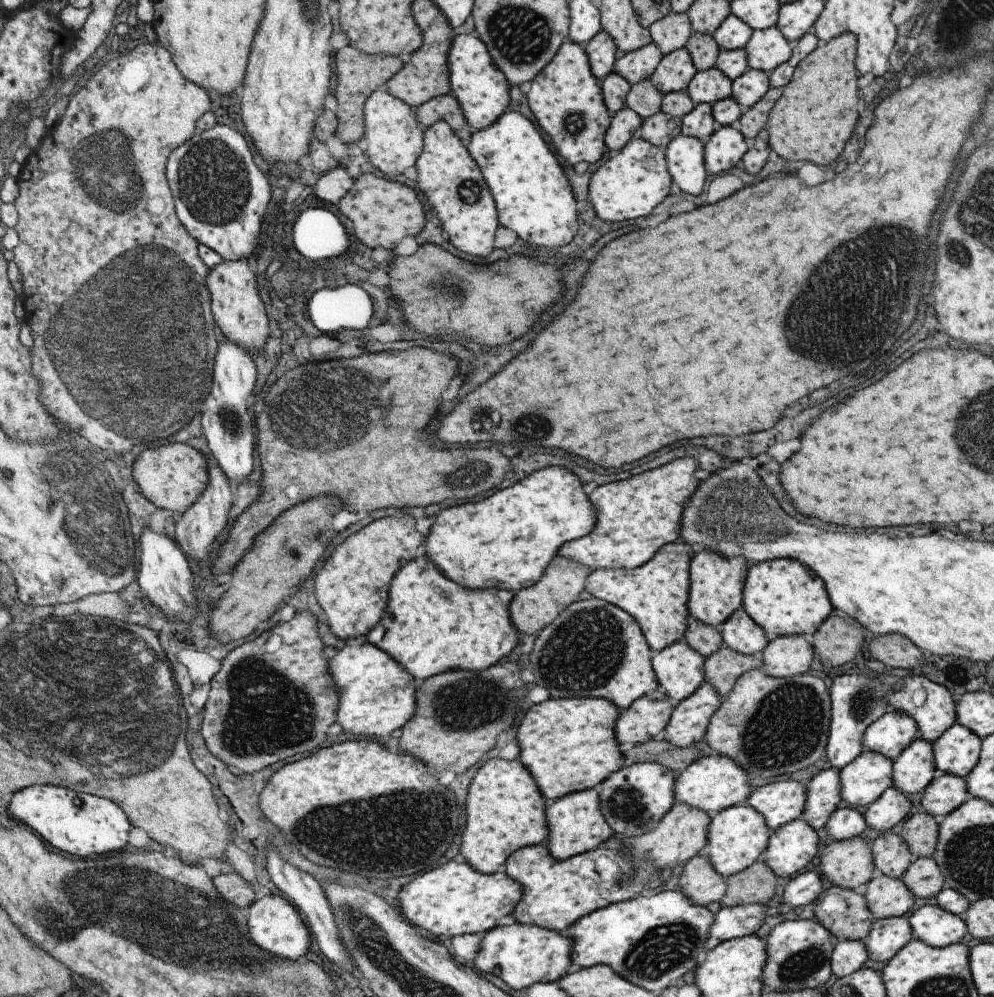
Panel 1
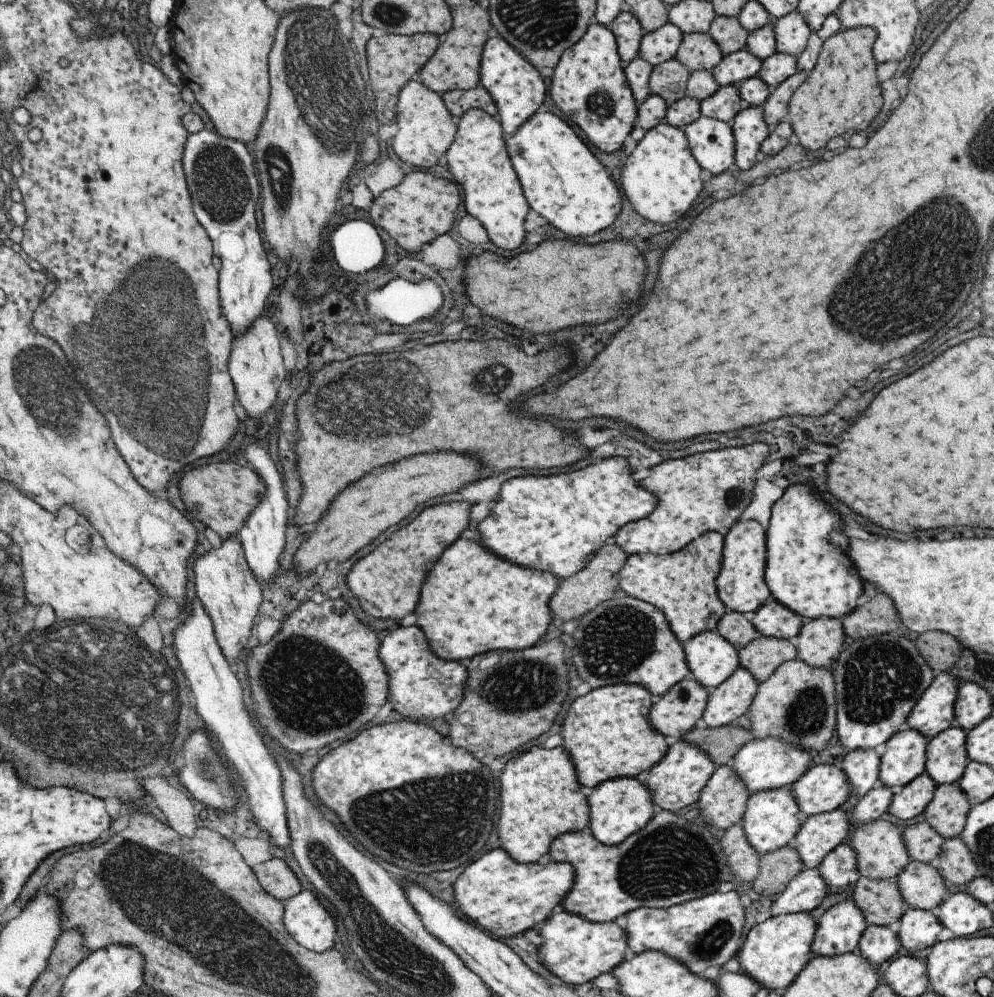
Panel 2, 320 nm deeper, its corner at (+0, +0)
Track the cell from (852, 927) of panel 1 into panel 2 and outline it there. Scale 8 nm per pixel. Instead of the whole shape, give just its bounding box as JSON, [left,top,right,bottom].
[852,877,907,927]

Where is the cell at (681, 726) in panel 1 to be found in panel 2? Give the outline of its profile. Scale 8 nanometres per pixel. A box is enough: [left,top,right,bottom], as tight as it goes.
[701,667,757,727]

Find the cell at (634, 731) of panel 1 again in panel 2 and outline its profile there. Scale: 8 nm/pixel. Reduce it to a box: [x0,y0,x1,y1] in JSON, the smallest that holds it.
[649,676,708,741]

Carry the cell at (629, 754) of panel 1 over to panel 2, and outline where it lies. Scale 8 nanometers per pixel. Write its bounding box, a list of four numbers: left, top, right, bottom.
[681,722,754,766]

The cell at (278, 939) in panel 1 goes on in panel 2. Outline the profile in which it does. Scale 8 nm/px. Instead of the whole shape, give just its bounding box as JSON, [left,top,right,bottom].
[283,889,335,952]

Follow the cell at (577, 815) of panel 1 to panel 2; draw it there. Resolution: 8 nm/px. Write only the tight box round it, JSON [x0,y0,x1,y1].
[586,777,656,845]

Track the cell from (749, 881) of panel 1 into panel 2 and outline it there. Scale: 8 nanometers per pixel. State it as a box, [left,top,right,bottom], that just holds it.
[748,844,804,895]

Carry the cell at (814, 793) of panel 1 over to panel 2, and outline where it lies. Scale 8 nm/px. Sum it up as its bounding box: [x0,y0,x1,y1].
[841,749,879,798]

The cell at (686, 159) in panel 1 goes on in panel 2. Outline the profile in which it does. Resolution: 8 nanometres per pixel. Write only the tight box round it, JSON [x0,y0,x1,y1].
[681,115,734,175]

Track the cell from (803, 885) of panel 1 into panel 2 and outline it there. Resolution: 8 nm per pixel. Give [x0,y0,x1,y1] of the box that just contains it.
[817,841,861,891]

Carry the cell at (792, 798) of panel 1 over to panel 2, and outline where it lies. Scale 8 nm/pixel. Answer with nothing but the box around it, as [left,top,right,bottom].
[791,762,851,818]

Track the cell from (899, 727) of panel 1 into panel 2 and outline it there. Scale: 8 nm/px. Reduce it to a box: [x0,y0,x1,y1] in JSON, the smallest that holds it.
[906,671,959,739]

